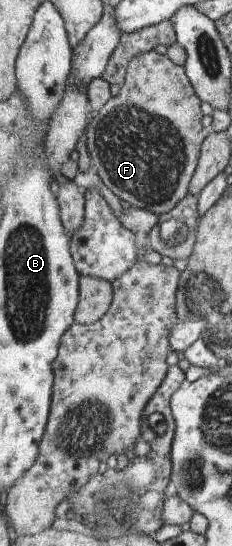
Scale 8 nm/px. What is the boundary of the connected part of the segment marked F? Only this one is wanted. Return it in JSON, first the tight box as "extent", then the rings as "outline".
{"extent":[86,51,213,215],"outline":[[[154,51],[139,54],[130,61],[126,80],[120,87],[119,93],[113,96],[89,121],[89,126],[86,130],[86,145],[92,162],[92,170],[97,172],[103,184],[113,194],[117,195],[121,200],[128,202],[128,204],[150,210],[157,215],[164,214],[164,212],[169,213],[189,193],[190,184],[193,181],[193,176],[197,172],[197,166],[202,157],[202,147],[206,142],[206,138],[213,132],[212,127],[205,128],[202,126],[202,116],[204,116],[202,114],[202,100],[198,96],[193,83],[188,78],[185,65],[176,65],[168,56]]]}

